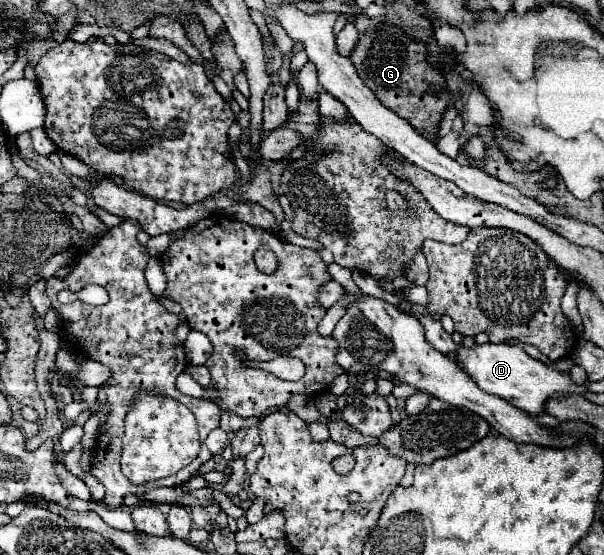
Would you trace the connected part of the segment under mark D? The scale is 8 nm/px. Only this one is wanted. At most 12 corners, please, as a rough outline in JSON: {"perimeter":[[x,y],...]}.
{"perimeter":[[517,345],[461,347],[457,359],[483,391],[531,415],[585,383]]}

